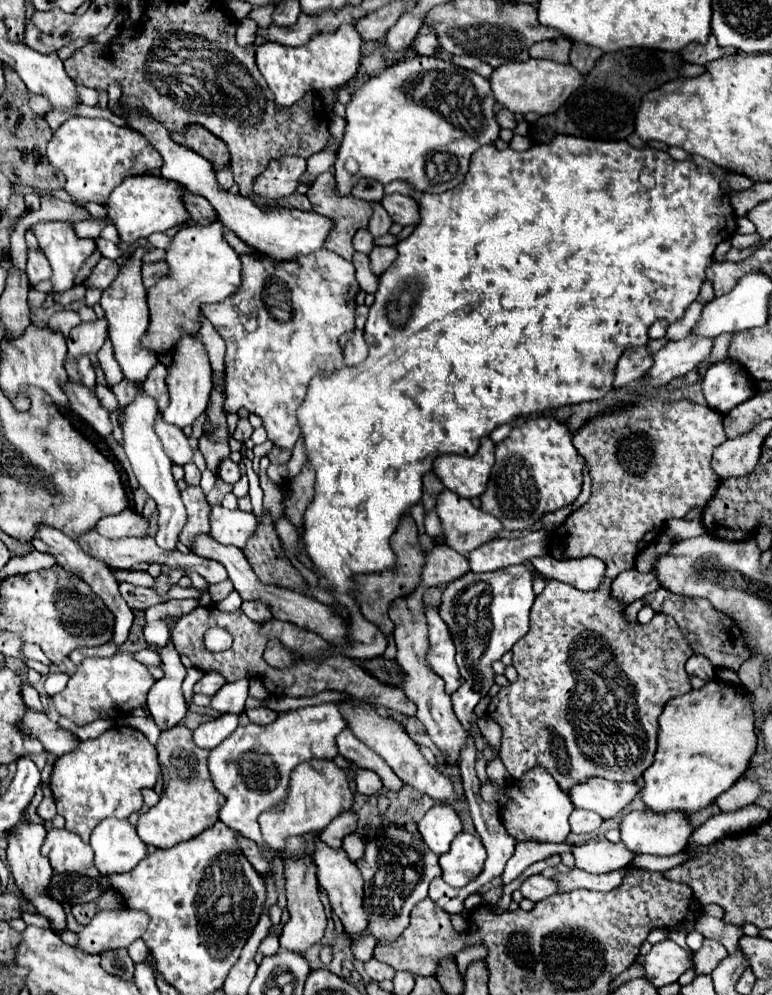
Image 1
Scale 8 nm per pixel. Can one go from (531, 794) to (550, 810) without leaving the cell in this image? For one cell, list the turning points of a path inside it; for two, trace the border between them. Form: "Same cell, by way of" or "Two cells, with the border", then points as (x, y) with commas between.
Same cell, by way of (541, 801)

